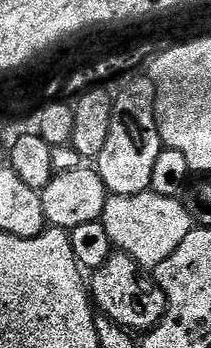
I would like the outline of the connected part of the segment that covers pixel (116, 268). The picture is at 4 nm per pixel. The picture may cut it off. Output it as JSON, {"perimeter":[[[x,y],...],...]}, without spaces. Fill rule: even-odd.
{"perimeter":[[[120,251],[113,252],[103,267],[92,270],[87,288],[94,306],[115,324],[123,325],[130,331],[154,329],[169,306],[167,295],[157,286],[156,280],[131,255]]]}

